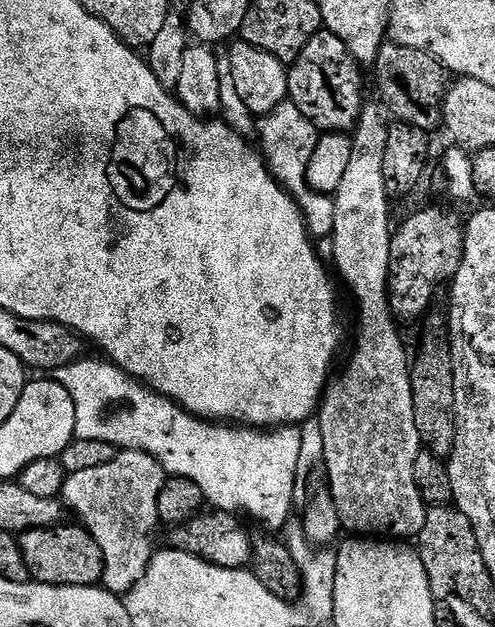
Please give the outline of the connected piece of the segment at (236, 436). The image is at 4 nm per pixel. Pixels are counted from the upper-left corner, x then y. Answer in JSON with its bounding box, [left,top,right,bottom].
[52,359,301,531]

